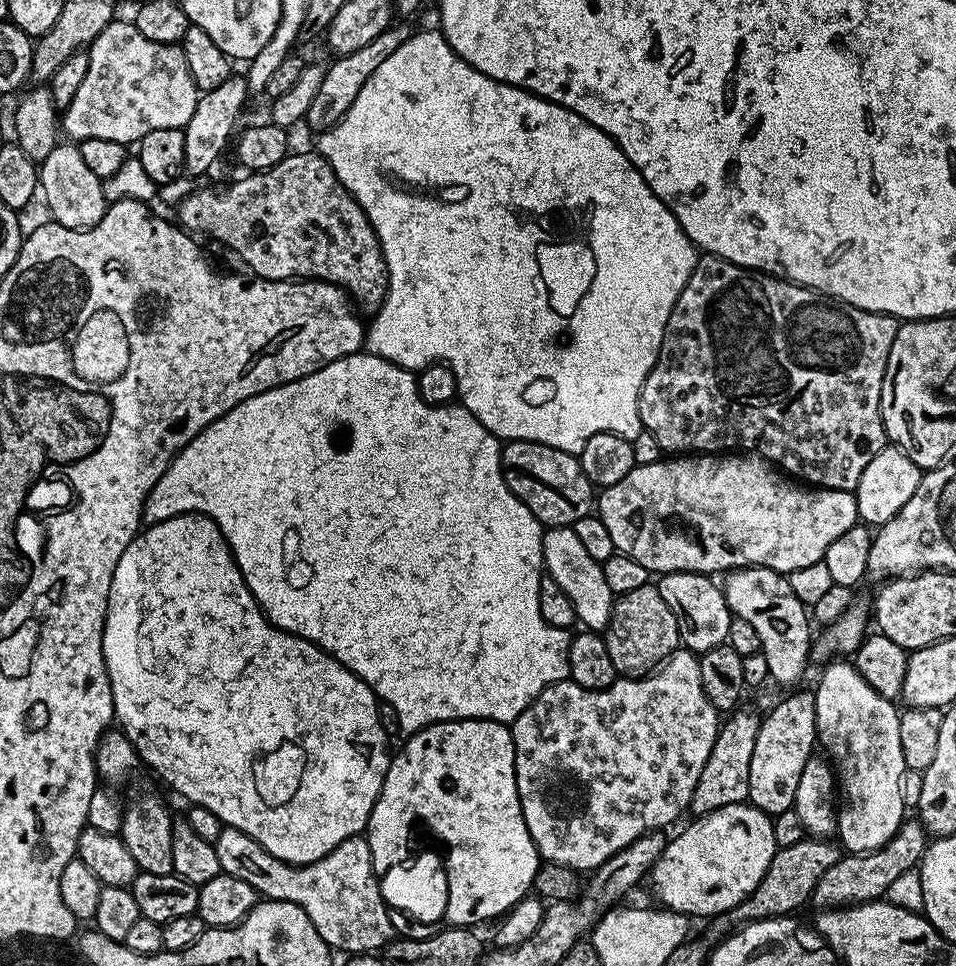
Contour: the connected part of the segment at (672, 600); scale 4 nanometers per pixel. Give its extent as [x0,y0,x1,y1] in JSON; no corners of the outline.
[655,572,733,654]

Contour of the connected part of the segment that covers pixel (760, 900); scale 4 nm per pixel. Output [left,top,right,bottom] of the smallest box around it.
[708,838,842,942]

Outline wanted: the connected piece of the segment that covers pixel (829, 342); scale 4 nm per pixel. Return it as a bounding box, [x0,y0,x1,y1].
[640,255,901,492]

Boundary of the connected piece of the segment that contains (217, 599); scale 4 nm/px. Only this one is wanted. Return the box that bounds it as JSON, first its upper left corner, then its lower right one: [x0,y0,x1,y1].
[102,512,390,864]

